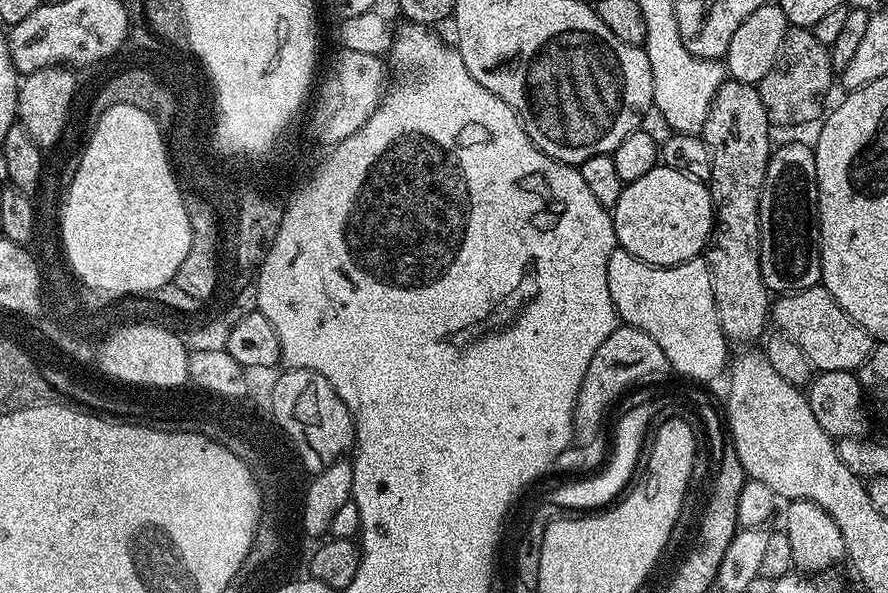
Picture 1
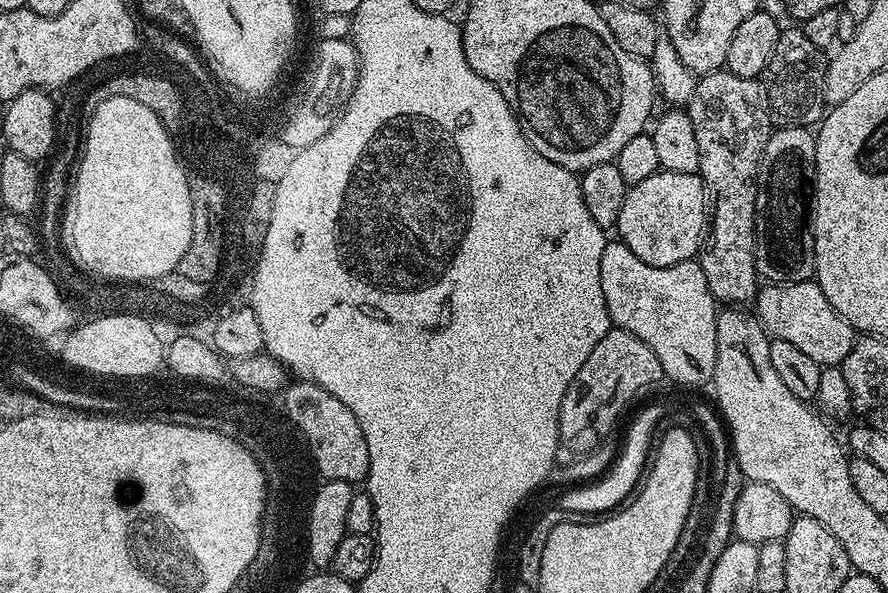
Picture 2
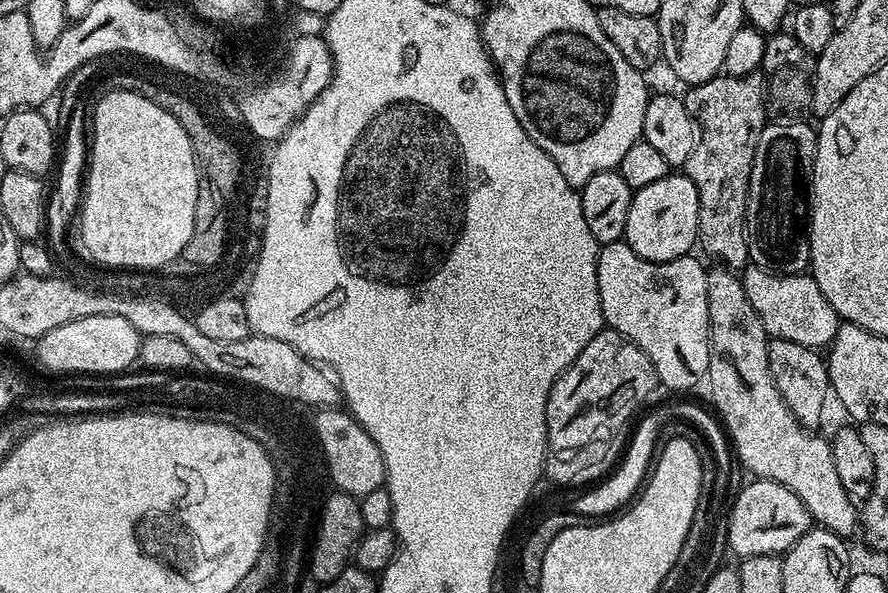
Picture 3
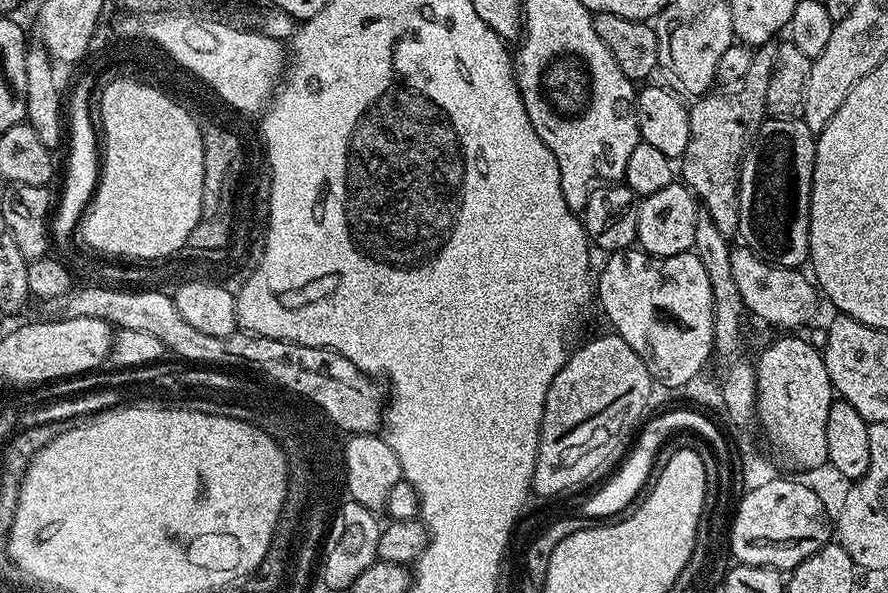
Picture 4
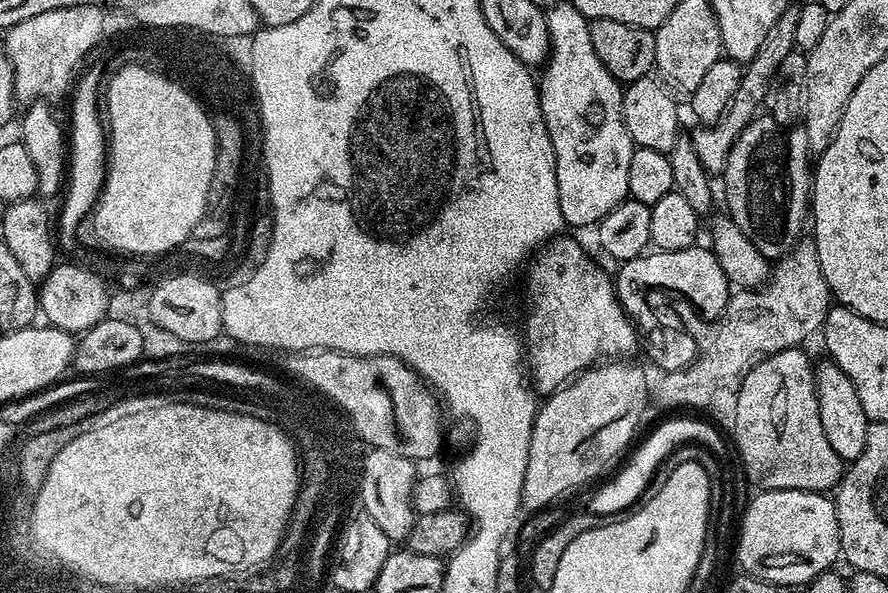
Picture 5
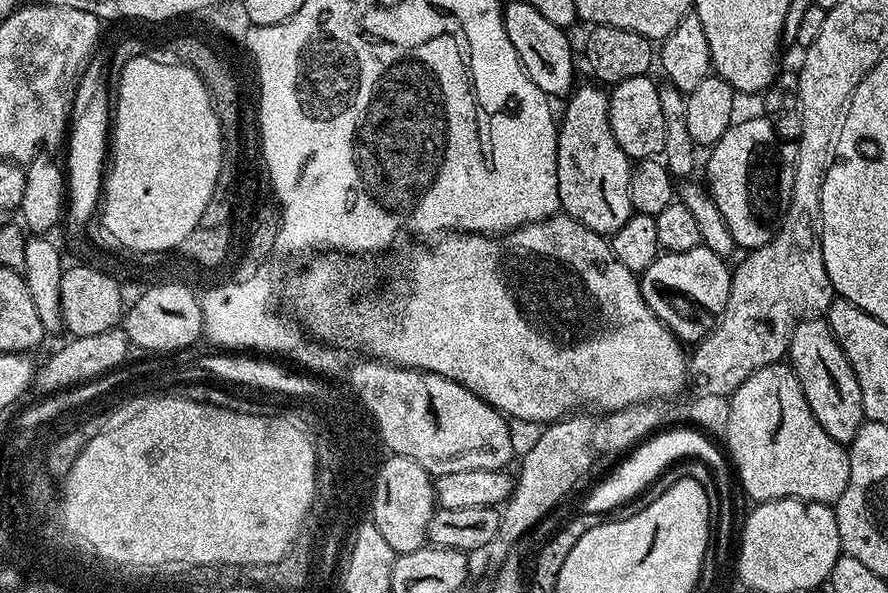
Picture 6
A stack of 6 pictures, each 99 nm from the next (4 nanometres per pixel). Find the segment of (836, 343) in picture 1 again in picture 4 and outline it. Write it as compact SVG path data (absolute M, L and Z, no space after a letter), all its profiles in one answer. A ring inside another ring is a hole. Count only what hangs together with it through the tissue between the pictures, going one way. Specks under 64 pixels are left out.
M739 247L732 248L730 267L734 274L734 283L738 285L738 294L742 294L745 309L776 328L784 328L780 330L804 330L800 328L806 327L815 318L816 307L822 304L817 285L807 275L804 277L803 271L777 268L775 264L766 263L751 248Z

